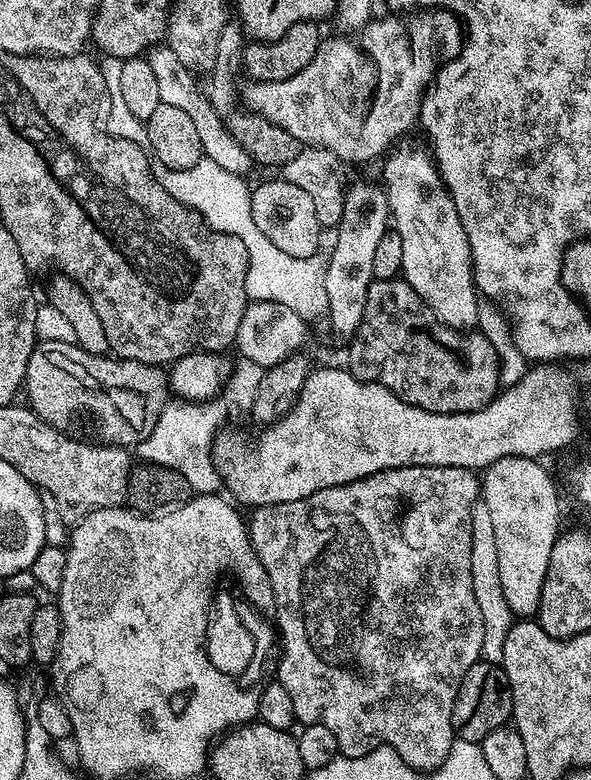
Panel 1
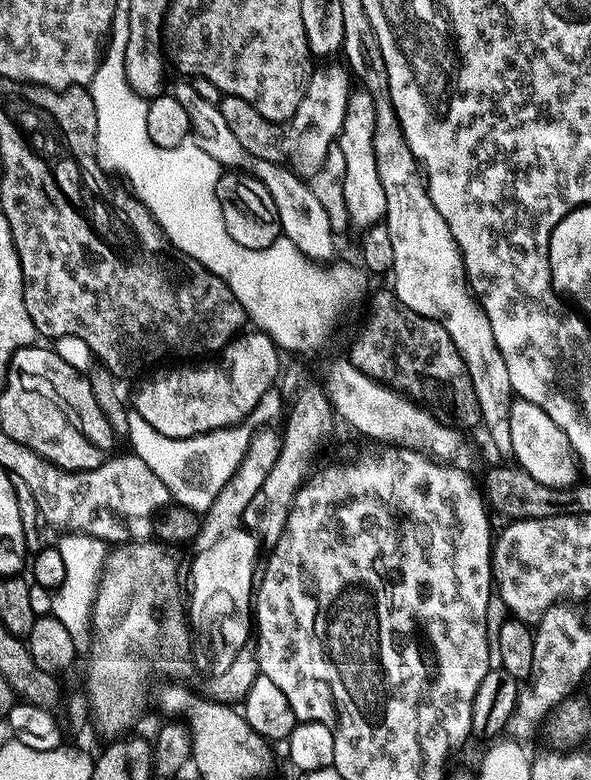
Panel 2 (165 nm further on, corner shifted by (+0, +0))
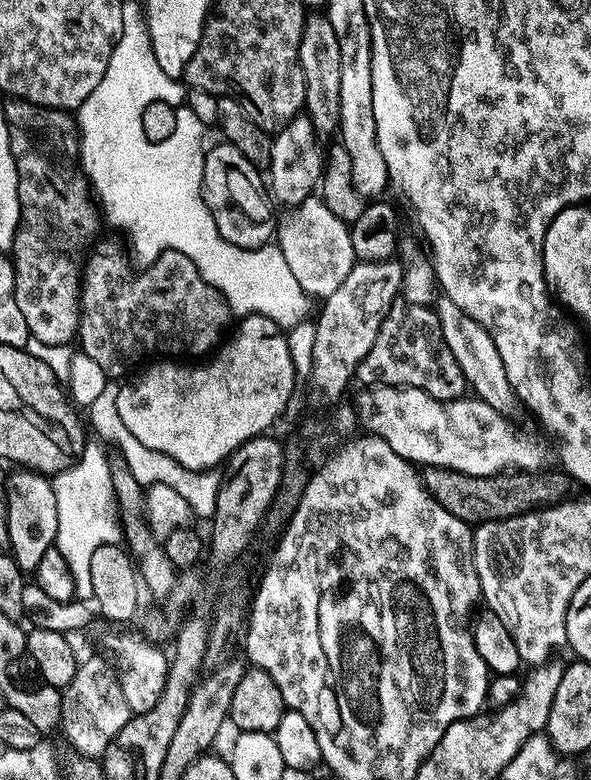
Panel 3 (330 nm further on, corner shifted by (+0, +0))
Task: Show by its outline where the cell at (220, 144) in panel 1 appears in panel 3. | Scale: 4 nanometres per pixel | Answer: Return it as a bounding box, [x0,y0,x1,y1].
[278,194,357,298]

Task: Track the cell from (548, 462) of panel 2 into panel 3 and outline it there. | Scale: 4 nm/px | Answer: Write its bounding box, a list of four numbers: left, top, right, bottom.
[434,298,517,413]

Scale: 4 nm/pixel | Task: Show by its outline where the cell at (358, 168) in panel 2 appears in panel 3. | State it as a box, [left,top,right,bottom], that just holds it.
[339,3,389,198]

